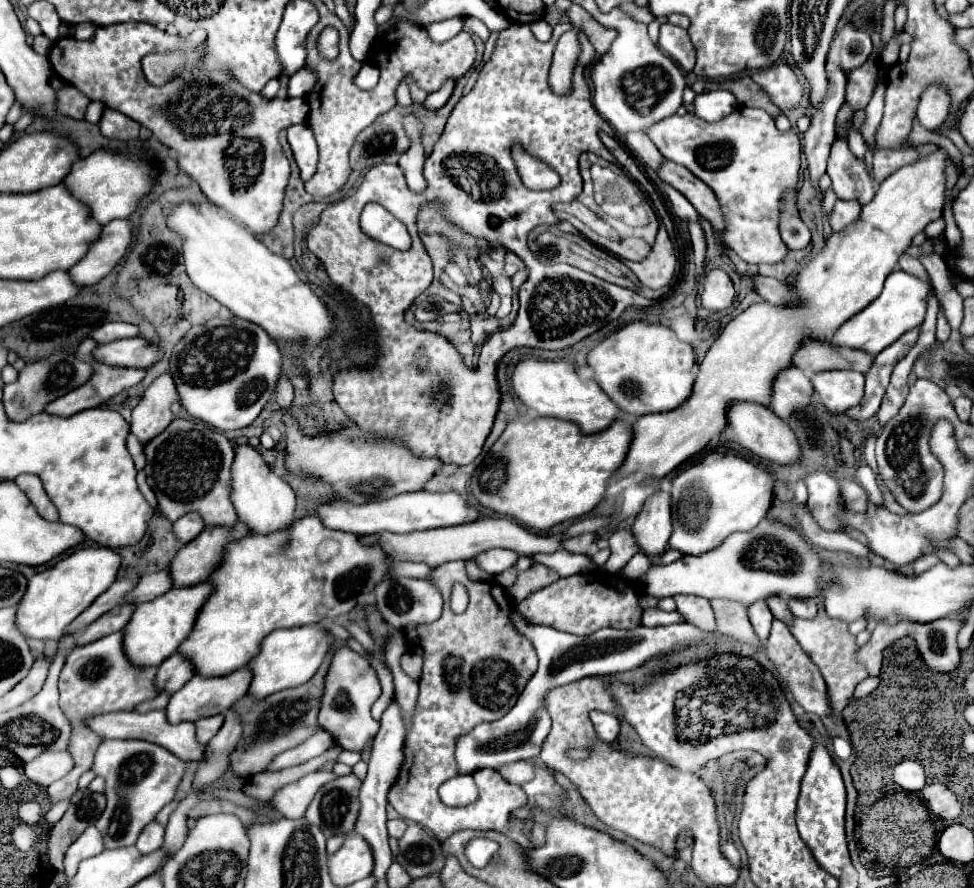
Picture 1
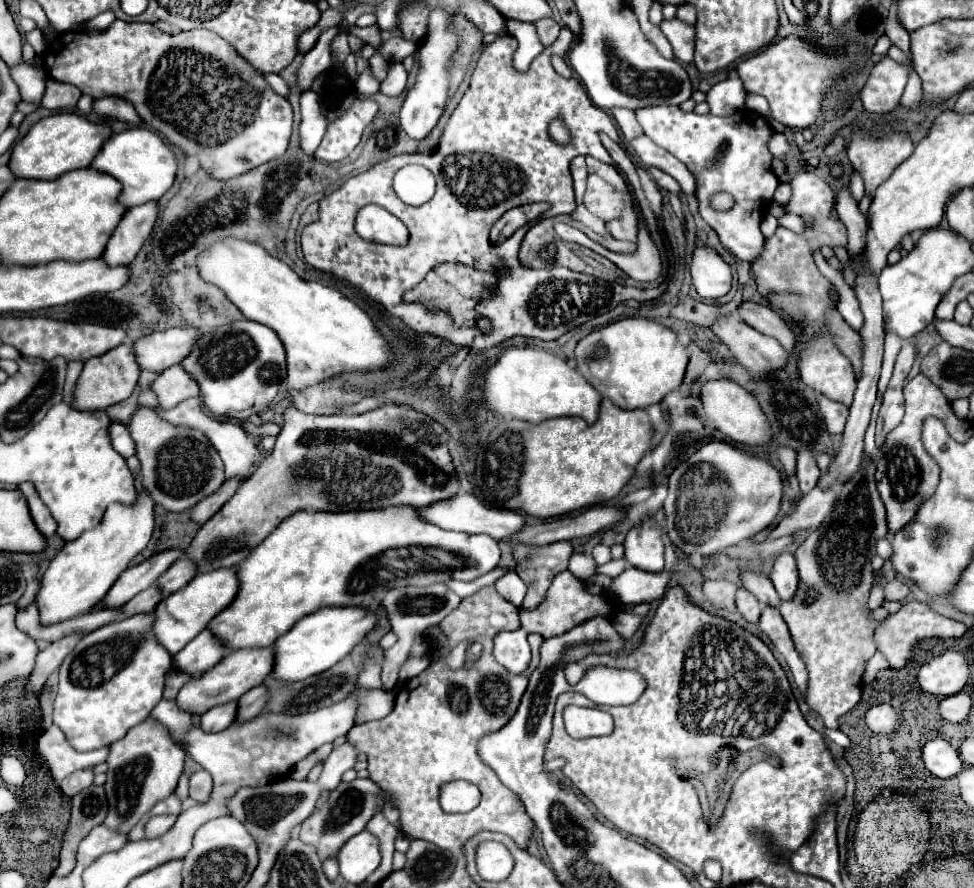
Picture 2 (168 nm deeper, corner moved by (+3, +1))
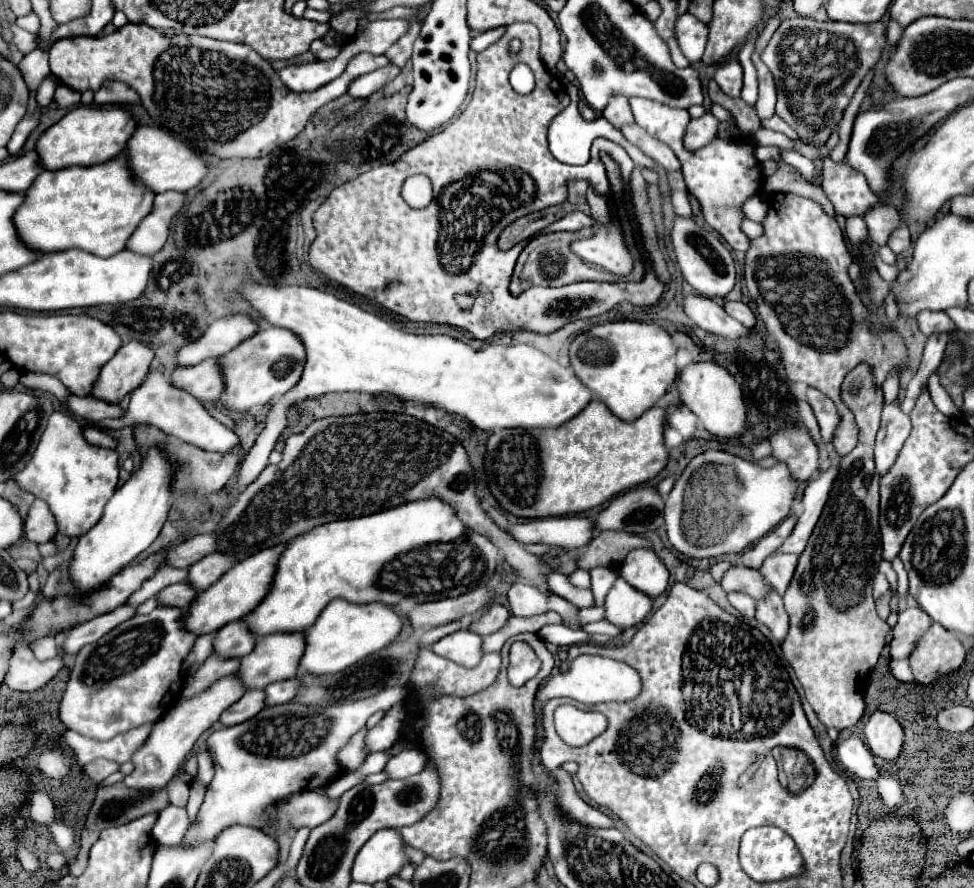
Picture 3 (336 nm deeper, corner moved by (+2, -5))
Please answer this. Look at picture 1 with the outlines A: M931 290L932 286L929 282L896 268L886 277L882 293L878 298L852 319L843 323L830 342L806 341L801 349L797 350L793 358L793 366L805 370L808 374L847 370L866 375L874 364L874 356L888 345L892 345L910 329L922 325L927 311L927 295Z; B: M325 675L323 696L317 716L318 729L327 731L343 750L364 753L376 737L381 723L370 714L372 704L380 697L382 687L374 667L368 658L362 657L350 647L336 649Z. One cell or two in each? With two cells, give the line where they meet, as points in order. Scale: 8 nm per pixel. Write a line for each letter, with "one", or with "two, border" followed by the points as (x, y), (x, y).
A: two, border (830, 342), (833, 347), (841, 346), (864, 350), (873, 356)
B: one

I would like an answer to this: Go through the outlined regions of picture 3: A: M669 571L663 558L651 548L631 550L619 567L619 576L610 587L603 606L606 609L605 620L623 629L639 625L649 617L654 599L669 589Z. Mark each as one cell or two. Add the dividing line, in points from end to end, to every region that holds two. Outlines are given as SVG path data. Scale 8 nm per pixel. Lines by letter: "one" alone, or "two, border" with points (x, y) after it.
A: two, border (619, 574), (624, 580), (653, 599)

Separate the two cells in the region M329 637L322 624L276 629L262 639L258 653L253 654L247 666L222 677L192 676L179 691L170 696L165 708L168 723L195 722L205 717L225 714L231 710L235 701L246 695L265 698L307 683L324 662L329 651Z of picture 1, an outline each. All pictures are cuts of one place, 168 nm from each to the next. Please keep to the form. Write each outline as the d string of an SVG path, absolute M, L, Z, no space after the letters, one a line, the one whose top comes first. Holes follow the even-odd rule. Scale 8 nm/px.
M322 624L276 629L275 632L269 633L260 642L258 653L253 654L247 663L248 669L252 672L252 679L246 695L265 698L307 683L324 662L325 655L329 651L329 637Z
M248 666L233 671L229 675L223 675L222 677L192 676L179 691L176 691L176 693L170 696L168 706L165 708L165 716L167 717L168 723L195 722L205 717L225 714L226 711L231 710L235 701L246 696L251 679L252 672L250 672Z

